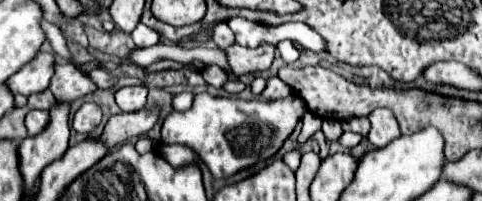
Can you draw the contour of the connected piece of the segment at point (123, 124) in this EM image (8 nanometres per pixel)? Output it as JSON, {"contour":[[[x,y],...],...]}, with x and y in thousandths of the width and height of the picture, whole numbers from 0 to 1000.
{"contour":[[[317,522],[313,542],[293,542],[293,552],[280,552],[280,562],[234,572],[226,592],[226,612],[218,622],[218,652],[214,652],[210,692],[226,731],[239,731],[239,721],[247,721],[255,701],[293,682],[326,612],[330,562],[334,562],[334,532]]]}

